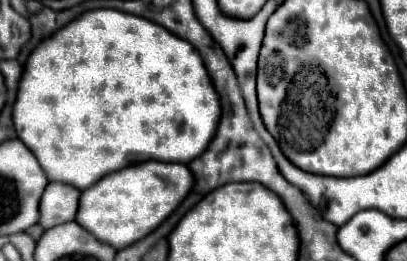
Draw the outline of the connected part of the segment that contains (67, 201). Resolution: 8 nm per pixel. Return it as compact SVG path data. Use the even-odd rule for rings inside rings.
M51 182L39 202L39 226L47 230L61 222L71 222L73 210L77 210L77 190L73 190L73 186Z

